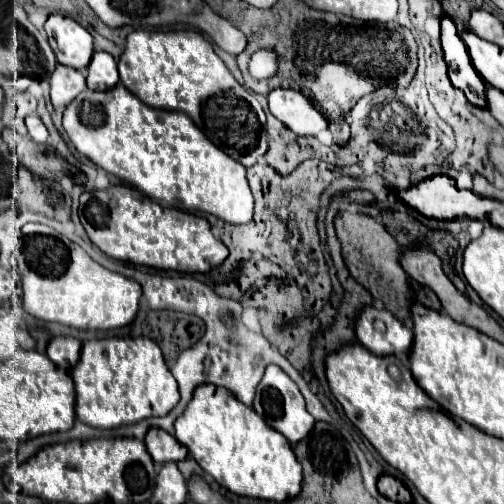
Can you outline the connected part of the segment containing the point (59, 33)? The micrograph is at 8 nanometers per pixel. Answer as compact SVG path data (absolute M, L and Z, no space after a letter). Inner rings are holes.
M51 14L45 22L45 32L57 60L65 66L85 70L93 54L93 36L73 18Z

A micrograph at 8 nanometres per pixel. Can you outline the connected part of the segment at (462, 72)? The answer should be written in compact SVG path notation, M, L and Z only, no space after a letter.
M449 18L441 20L441 44L445 50L445 62L449 66L449 78L453 86L459 88L471 104L487 110L485 82L475 70L471 56L467 52L467 46L463 44L457 28L453 28L453 22Z

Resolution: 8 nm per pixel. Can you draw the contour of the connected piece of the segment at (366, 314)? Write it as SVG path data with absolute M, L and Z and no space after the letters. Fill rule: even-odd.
M365 306L355 318L357 340L373 354L407 354L413 342L413 332L403 326L391 312L375 306ZM375 320L385 322L385 332L373 326Z

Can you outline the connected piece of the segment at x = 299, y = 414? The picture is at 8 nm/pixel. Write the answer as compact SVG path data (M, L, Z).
M269 366L269 368L265 370L265 376L261 378L261 382L259 382L259 386L257 386L257 392L255 392L253 410L255 410L273 430L281 432L291 444L297 444L299 440L303 440L303 438L311 432L311 428L313 428L313 424L315 424L313 416L311 416L311 414L307 412L307 408L305 408L305 400L303 400L299 388L293 384L293 380L291 380L285 372L283 372L281 368L277 368L277 366Z

